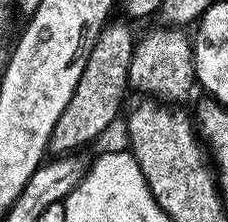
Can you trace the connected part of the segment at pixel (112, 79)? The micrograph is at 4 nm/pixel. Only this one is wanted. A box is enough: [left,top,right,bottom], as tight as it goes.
[48,20,135,155]

